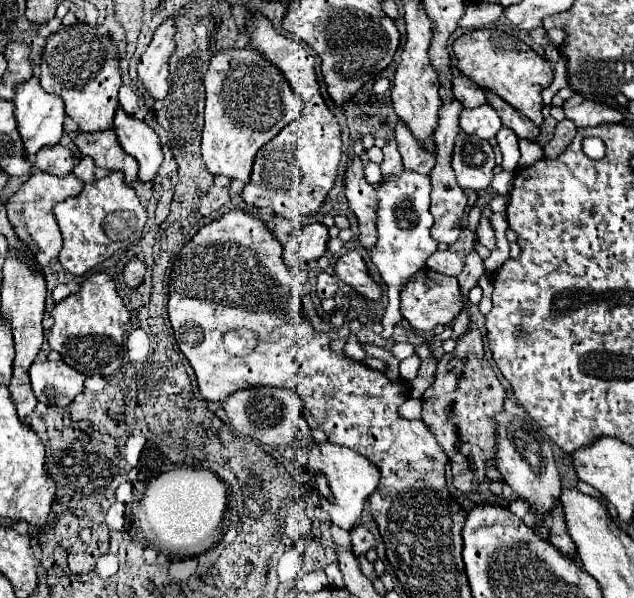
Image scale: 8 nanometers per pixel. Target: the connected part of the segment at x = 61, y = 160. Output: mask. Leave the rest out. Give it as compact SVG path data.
M59 146L57 148L43 148L37 156L35 156L35 168L39 172L47 172L47 174L53 174L53 176L69 176L73 172L73 154Z

